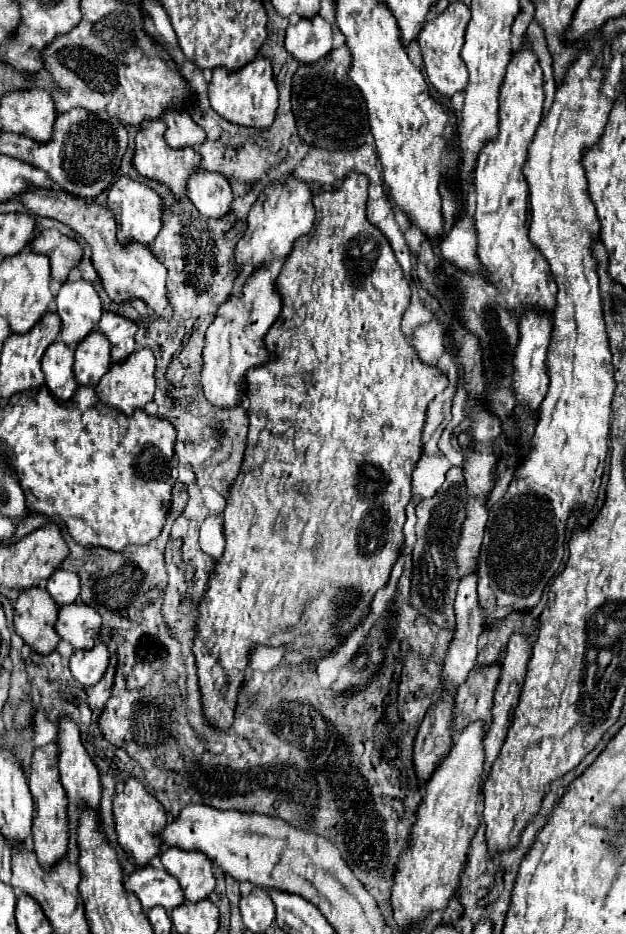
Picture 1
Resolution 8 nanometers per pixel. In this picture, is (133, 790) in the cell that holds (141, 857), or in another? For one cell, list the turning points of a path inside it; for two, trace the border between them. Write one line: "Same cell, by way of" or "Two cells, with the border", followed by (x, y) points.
Same cell, by way of (133, 843)

